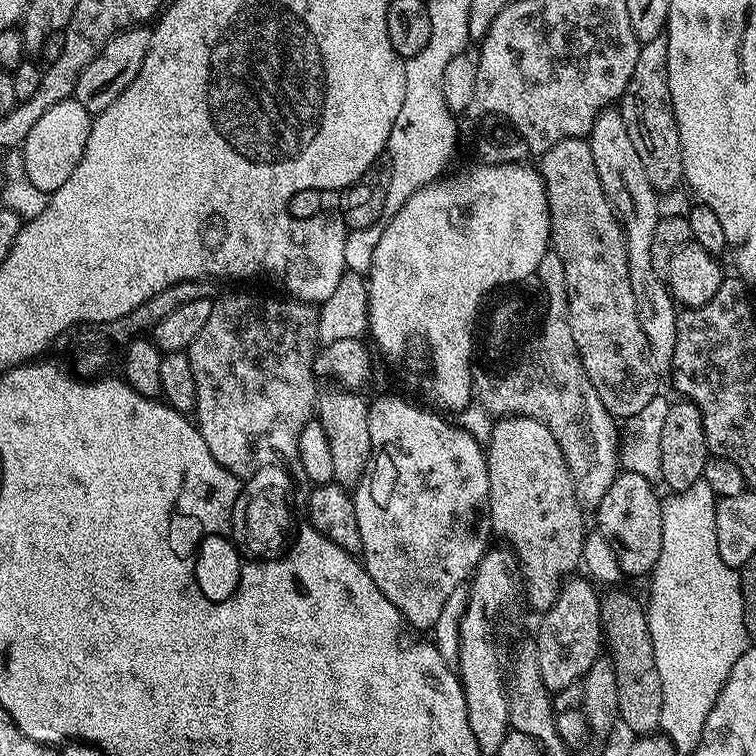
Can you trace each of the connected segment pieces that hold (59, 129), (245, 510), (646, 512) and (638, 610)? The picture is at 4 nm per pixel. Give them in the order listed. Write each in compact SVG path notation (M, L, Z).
M73 98L58 102L58 106L50 106L50 110L34 122L34 130L30 130L24 140L22 151L26 174L38 190L49 194L56 192L58 186L63 186L66 178L78 170L78 162L82 162L82 154L86 150L86 138L90 138L93 119L93 113Z
M272 462L259 465L243 481L232 511L230 540L245 557L252 560L279 559L291 547L294 536L294 518L290 506L292 491L294 485L287 469Z
M621 471L614 478L610 490L602 498L602 502L594 509L598 530L610 542L614 554L618 558L621 573L627 577L644 576L651 573L652 567L658 562L658 554L662 554L662 496L655 492L653 481L642 478L642 474Z
M608 590L603 593L600 602L600 626L607 655L616 667L619 723L625 724L636 736L651 736L660 732L662 722L662 677L658 675L658 662L654 662L654 642L648 629L648 614L645 605L641 601L639 604L630 593L616 591L620 590Z

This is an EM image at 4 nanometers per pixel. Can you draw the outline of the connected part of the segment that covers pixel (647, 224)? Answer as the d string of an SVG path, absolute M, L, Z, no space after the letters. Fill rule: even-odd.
M619 107L602 109L586 139L590 154L594 154L594 170L598 170L598 182L602 182L602 190L606 190L606 198L612 203L612 210L624 230L630 286L634 290L638 322L642 322L642 334L646 334L648 339L652 363L660 370L671 369L678 305L668 291L665 277L654 270L654 262L650 258L654 226L658 226L661 218L658 193L650 186L650 178L646 178L646 169L638 158L638 150L634 150L634 142L630 142L630 134L626 131L626 122L622 122Z

